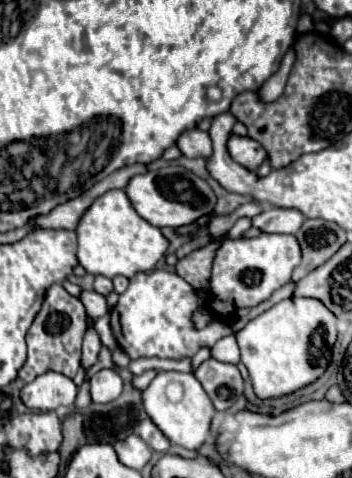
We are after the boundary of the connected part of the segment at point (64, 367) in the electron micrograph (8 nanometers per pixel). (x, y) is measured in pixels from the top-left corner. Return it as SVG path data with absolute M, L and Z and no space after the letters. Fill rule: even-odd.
M54 284L48 292L46 292L46 300L42 304L42 310L38 312L38 316L32 322L32 328L28 330L26 342L28 342L28 360L24 364L24 368L18 374L20 384L30 384L36 376L44 374L44 372L60 372L68 378L74 378L78 368L80 368L80 346L82 346L82 338L86 332L86 310L84 304L70 296L62 284Z

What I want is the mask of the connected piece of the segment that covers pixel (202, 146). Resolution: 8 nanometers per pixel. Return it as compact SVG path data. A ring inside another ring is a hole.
M188 130L176 142L184 156L188 158L208 158L212 154L212 142L208 132L202 130Z

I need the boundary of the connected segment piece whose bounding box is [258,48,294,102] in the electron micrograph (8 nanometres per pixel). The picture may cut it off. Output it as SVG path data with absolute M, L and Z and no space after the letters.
M290 48L290 52L288 52L288 54L284 56L284 60L282 60L278 72L272 74L272 76L264 82L264 86L258 90L264 102L274 102L274 100L282 94L282 90L284 90L284 86L286 86L286 80L288 80L288 74L290 74L290 68L292 68L292 62L294 62L294 52L292 52L292 48Z

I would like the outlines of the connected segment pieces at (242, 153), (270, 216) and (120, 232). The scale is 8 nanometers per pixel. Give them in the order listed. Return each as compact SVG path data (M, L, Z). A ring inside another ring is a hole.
M232 134L232 138L228 140L228 152L234 162L238 162L240 166L244 166L250 172L256 172L262 166L262 162L266 160L264 148L248 136L240 138L240 136Z
M266 208L260 216L252 218L252 226L256 226L258 230L284 232L284 234L296 234L302 222L304 222L304 216L288 208Z
M112 190L96 198L92 208L82 216L78 226L78 260L90 274L102 274L108 278L126 276L152 270L168 250L168 240L160 228L148 224L132 206L124 190Z

